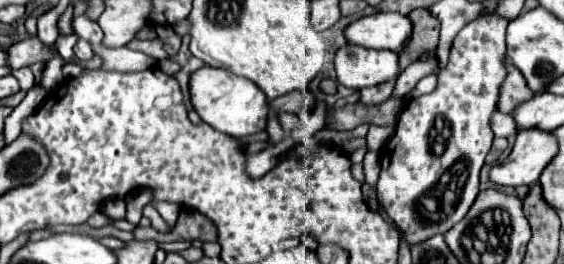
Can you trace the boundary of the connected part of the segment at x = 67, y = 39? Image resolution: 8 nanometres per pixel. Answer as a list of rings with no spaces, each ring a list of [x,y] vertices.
[[[58,30],[59,39],[57,39],[57,51],[63,59],[67,61],[73,61],[75,59],[75,53],[73,53],[73,38],[78,38],[78,35],[73,33],[69,36],[64,36],[60,30]]]

